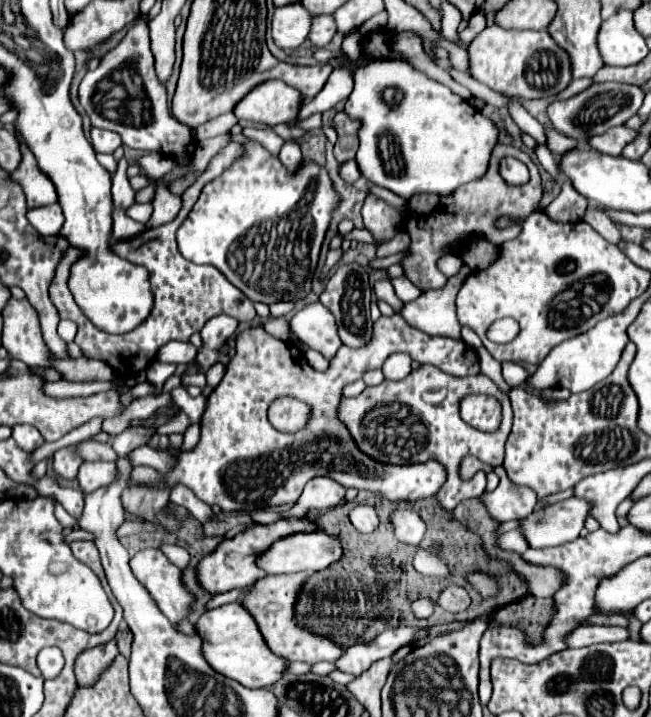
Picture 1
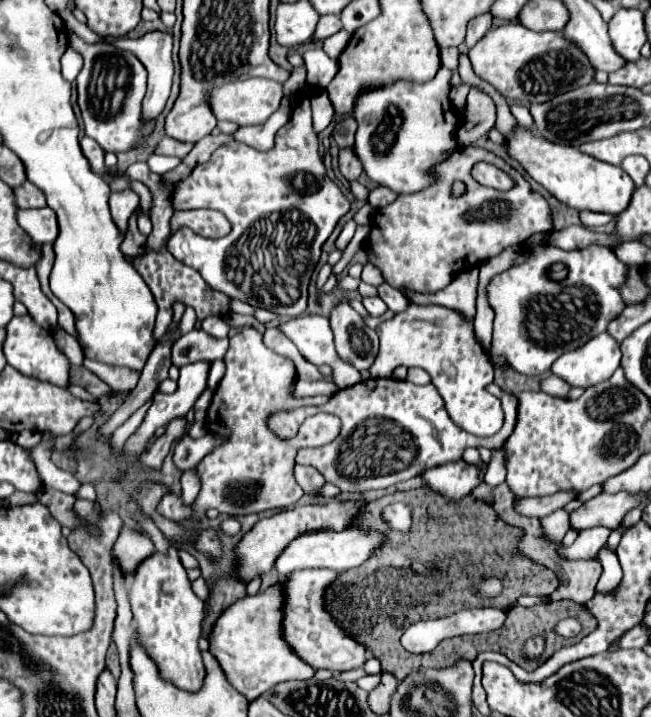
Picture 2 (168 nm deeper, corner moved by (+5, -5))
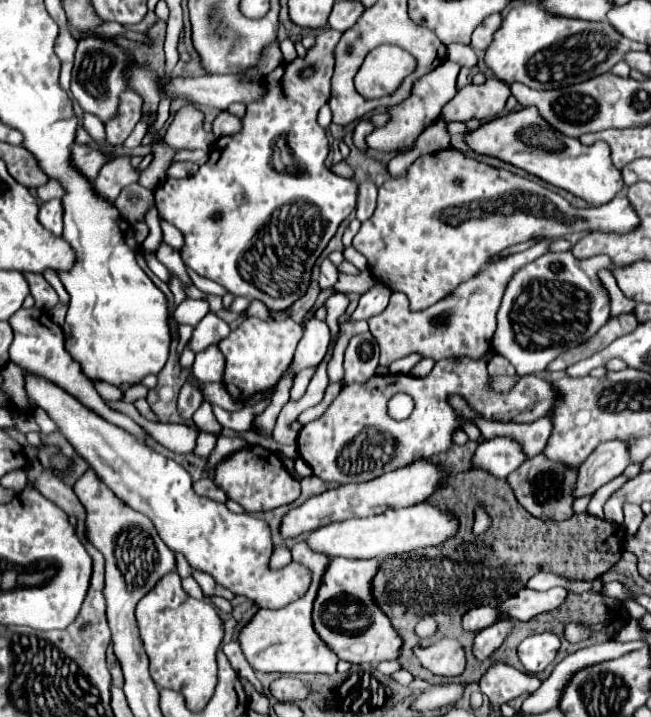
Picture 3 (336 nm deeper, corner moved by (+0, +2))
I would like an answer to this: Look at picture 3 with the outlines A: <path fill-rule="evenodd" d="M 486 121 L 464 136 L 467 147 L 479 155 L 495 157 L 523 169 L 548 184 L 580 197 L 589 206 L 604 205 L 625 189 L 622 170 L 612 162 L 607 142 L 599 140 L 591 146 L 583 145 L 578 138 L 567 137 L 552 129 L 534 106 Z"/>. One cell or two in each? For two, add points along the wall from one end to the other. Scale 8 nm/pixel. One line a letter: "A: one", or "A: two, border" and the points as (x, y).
A: one

